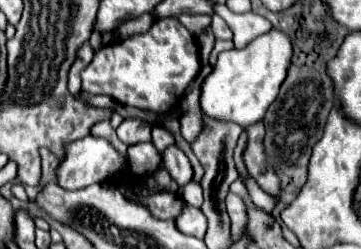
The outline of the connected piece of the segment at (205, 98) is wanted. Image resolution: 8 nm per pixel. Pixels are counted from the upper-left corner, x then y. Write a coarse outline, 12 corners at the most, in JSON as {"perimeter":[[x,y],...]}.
{"perimeter":[[271,29],[219,55],[201,109],[243,129],[263,119],[291,65]]}

